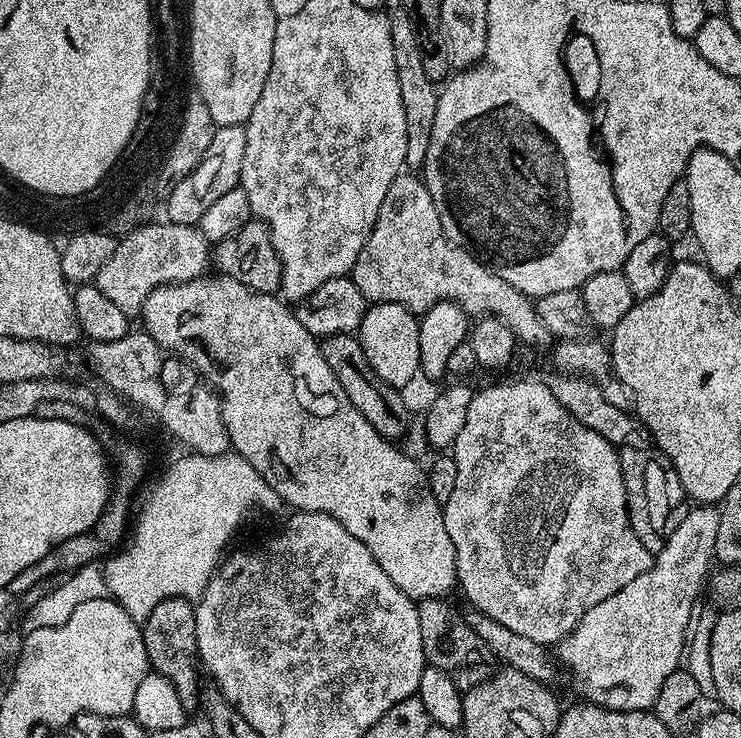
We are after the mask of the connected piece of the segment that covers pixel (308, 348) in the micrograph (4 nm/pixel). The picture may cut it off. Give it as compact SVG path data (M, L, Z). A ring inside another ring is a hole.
M212 275L199 280L187 280L181 284L165 284L163 288L155 288L144 303L143 331L149 332L154 342L158 342L165 353L179 356L185 364L196 369L201 377L211 385L216 395L220 397L222 422L226 426L231 451L237 456L246 458L246 462L250 462L250 466L254 466L254 470L258 470L260 477L280 495L281 501L285 505L289 504L289 509L301 512L321 512L342 522L342 526L346 526L346 530L350 530L350 534L354 534L354 538L358 538L358 542L362 542L362 546L366 546L366 550L374 554L378 566L382 566L382 570L390 574L390 582L394 582L398 590L402 590L413 600L419 602L447 597L449 595L447 592L451 588L455 589L458 584L454 542L450 542L450 534L446 534L444 509L430 490L427 471L423 467L419 468L402 449L396 448L400 446L391 440L385 440L381 432L374 430L374 426L370 426L370 422L362 418L354 402L346 398L346 390L342 390L334 370L326 366L326 358L322 358L320 340L312 336L310 330L306 330L306 326L302 326L295 311L279 295L270 292L255 292L242 286L242 282L234 282L234 278L229 276Z

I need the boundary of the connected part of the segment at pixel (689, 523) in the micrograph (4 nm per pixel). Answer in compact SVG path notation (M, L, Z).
M692 506L692 509L675 524L667 533L664 549L655 553L652 567L648 568L642 574L638 574L638 578L634 578L634 582L622 586L622 590L618 590L618 594L610 594L610 598L605 598L603 602L598 602L598 606L594 606L590 610L586 610L586 614L582 614L582 618L578 622L578 626L574 626L574 630L565 640L560 641L558 645L558 660L561 665L564 664L572 671L572 676L578 683L584 687L583 699L589 704L596 704L599 708L609 708L615 712L638 712L648 710L655 705L658 698L658 690L662 690L662 682L666 682L666 678L670 678L670 674L674 674L681 667L680 659L684 656L684 639L688 636L688 623L692 620L692 611L696 608L696 599L700 596L700 591L705 590L706 581L709 579L710 571L708 567L714 564L714 553L716 550L716 539L718 538L718 522L720 521L720 509L716 506Z

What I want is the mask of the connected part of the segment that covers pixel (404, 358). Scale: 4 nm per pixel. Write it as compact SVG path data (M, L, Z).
M372 304L362 318L358 333L362 354L366 354L366 362L374 366L374 374L392 388L407 389L407 384L420 372L419 329L417 313L397 304Z

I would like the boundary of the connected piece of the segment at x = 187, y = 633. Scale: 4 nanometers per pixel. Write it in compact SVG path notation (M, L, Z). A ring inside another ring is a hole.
M170 598L166 602L158 602L158 606L150 610L147 620L143 621L142 631L151 671L169 680L174 690L178 690L178 698L185 709L192 710L195 704L197 707L202 696L202 683L196 651L196 609L193 601Z

